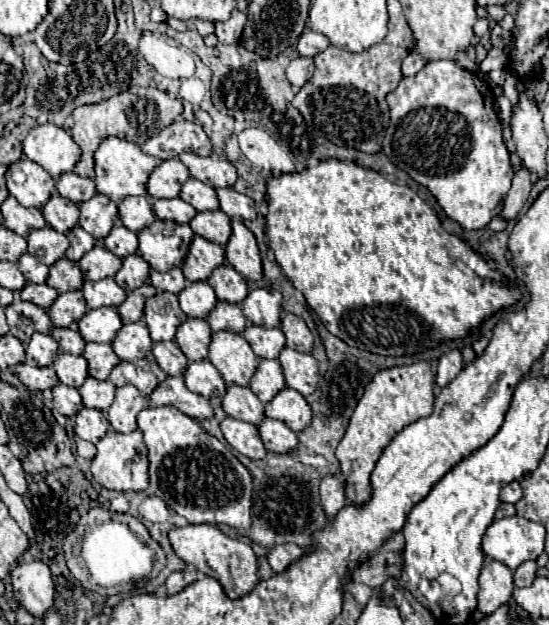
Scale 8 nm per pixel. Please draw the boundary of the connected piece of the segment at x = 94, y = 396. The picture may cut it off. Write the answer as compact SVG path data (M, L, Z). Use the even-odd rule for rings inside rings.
M88 376L78 392L80 392L86 408L96 408L96 410L106 412L110 408L110 404L114 402L114 390L116 390L116 386L110 380L100 382L100 380L94 380L92 376Z

